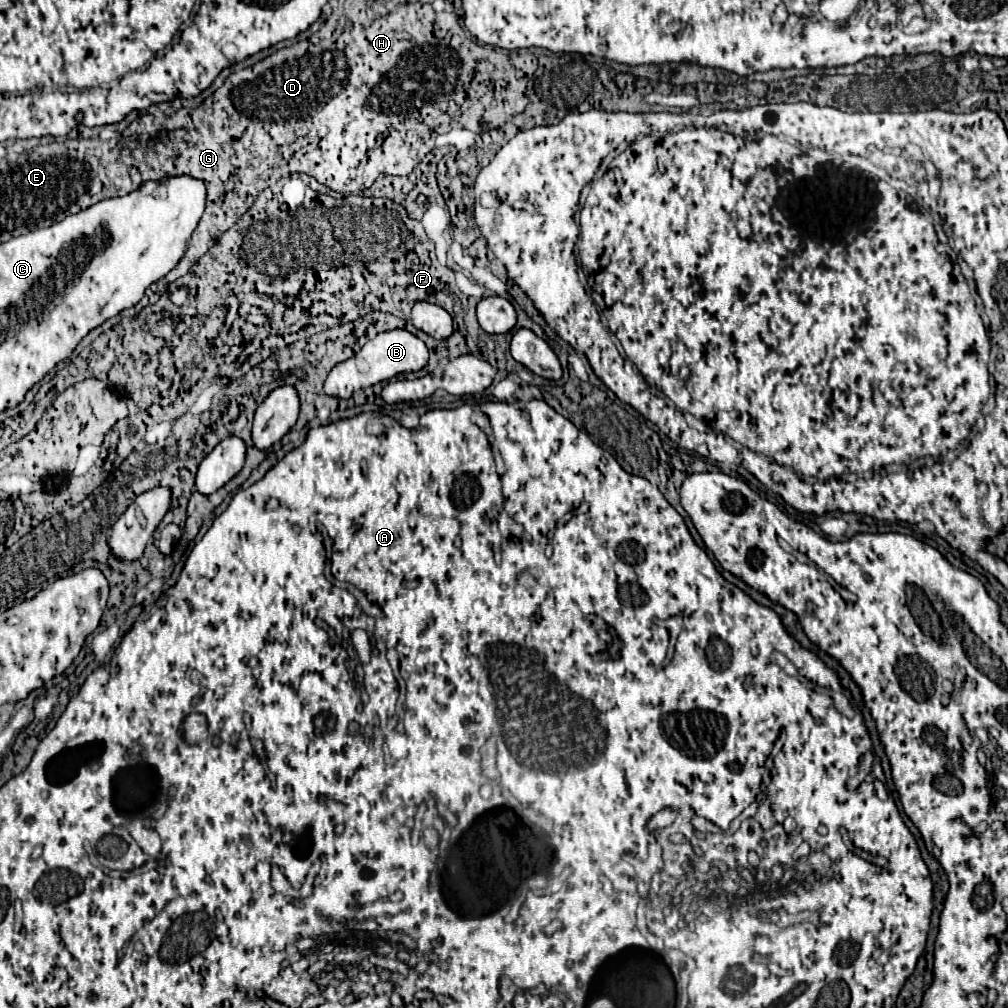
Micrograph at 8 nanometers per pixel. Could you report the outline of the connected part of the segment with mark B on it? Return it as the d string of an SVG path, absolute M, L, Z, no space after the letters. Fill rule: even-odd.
M403 329L385 331L385 333L379 333L375 339L371 339L355 357L351 357L331 369L331 373L325 381L325 393L329 397L349 399L353 395L353 391L359 387L371 387L379 381L389 381L401 373L421 371L427 365L427 359L429 359L429 353L421 339L417 339L415 335L411 335L409 331L403 331Z

